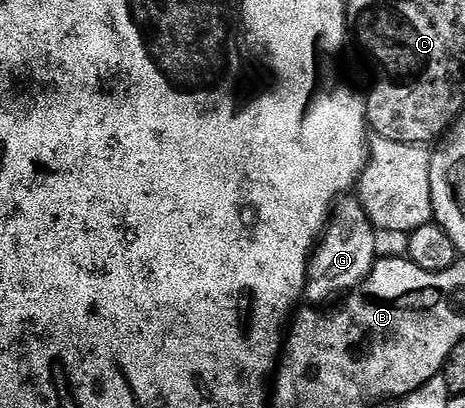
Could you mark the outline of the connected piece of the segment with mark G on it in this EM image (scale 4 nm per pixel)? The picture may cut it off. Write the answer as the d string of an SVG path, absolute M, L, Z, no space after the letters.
M342 196L337 199L325 232L318 242L312 258L309 260L309 277L305 283L305 298L314 307L324 307L324 302L344 299L347 292L352 292L364 282L373 265L377 263L378 231L374 230L367 212L360 201L353 196Z

